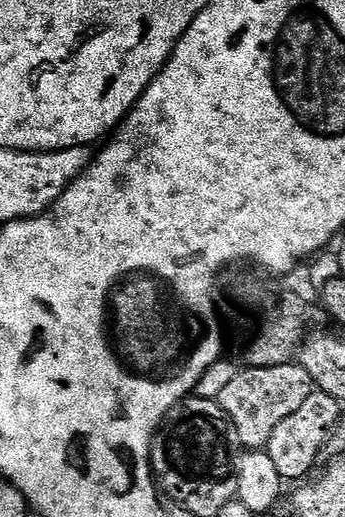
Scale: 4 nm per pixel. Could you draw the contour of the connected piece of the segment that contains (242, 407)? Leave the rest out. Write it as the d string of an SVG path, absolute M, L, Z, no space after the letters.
M297 364L278 367L242 368L220 392L216 399L218 407L232 427L233 437L246 450L263 449L272 432L283 420L288 420L308 396L315 393L314 381Z

